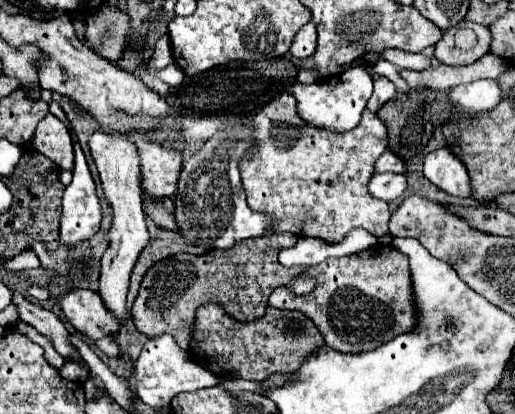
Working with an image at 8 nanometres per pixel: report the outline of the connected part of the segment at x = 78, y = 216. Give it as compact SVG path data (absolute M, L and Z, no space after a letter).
M84 155L74 157L72 183L64 191L60 241L64 245L76 245L90 239L100 229L102 209L96 197L96 185L88 171Z

